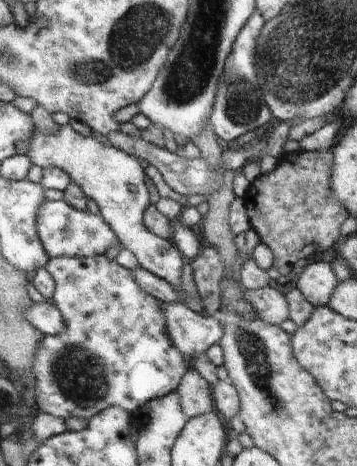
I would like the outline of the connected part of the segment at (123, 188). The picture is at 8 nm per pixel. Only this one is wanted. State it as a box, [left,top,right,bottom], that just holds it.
[28,124,185,303]

